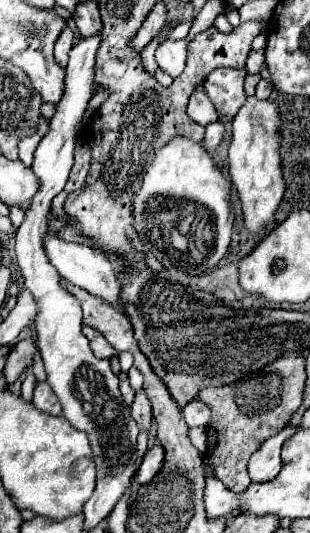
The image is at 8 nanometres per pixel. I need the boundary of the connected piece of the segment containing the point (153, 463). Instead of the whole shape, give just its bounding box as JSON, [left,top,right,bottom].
[134,445,164,485]

